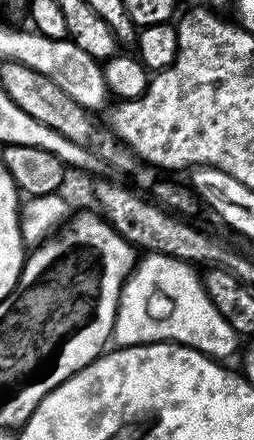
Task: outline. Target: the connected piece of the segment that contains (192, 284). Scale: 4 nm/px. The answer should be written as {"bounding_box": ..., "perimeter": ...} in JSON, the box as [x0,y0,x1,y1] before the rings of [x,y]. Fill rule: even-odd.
{"bounding_box":[111,255,238,362],"perimeter":[[[145,255],[120,291],[111,343],[122,348],[135,344],[184,344],[217,362],[227,361],[227,356],[236,352],[238,334],[230,322],[218,314],[218,306],[210,302],[203,279],[198,272],[196,276],[196,272],[197,269],[185,260]]]}

